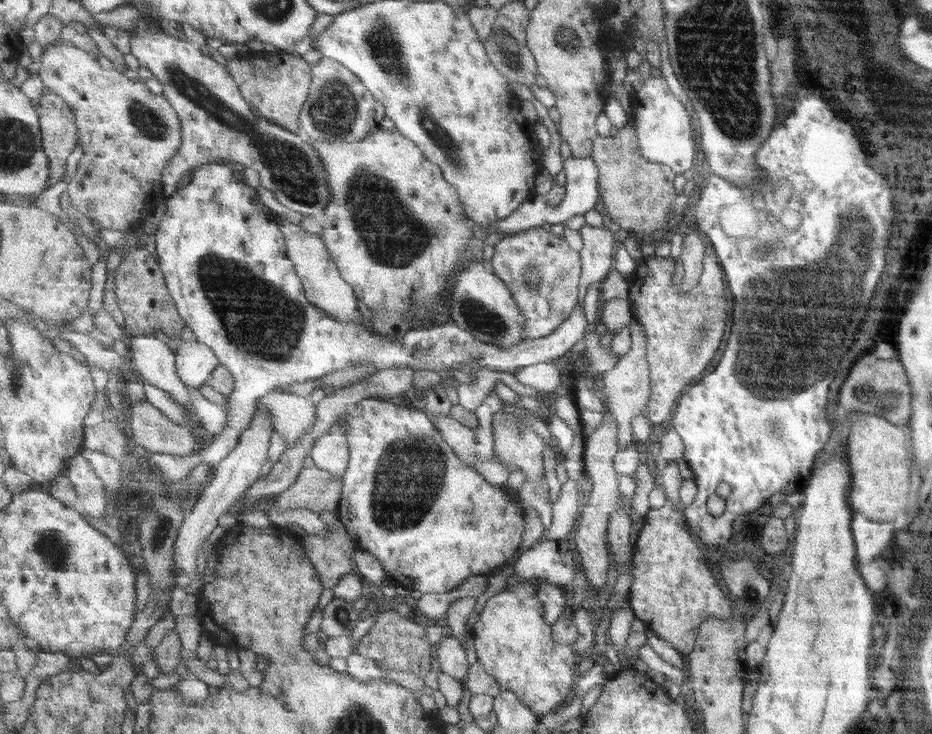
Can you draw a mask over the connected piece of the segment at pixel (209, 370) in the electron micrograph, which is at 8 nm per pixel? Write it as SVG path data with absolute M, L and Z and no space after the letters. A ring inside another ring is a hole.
M199 340L180 341L177 350L178 372L192 390L210 384L212 375L220 365L219 356L208 344Z

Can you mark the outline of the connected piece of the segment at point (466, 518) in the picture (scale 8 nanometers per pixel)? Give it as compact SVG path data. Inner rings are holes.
M384 396L364 399L358 403L358 406L348 414L346 421L344 421L344 424L349 428L347 435L351 446L351 463L346 476L343 478L344 497L338 515L350 537L358 544L358 548L374 554L382 562L388 575L400 586L412 591L419 590L422 593L447 593L456 590L467 579L474 576L495 574L500 568L506 567L510 560L516 558L517 551L524 544L527 508L522 505L521 494L512 498L508 487L505 490L494 487L480 472L468 466L443 437L443 432L438 426L436 427L436 423L434 424L432 420L432 415L429 415L422 408L419 399L406 406L397 404L396 398L389 400Z

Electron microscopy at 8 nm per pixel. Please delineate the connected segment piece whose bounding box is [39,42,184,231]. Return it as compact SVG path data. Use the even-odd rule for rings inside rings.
M56 42L50 45L42 56L39 76L47 88L68 101L77 116L80 145L84 149L76 174L70 178L68 192L72 205L89 217L98 227L127 231L142 219L150 221L156 202L156 186L162 186L162 174L168 164L178 156L184 142L183 121L179 112L164 95L154 94L146 82L132 80L122 71L104 68L97 58L88 52L68 44Z

